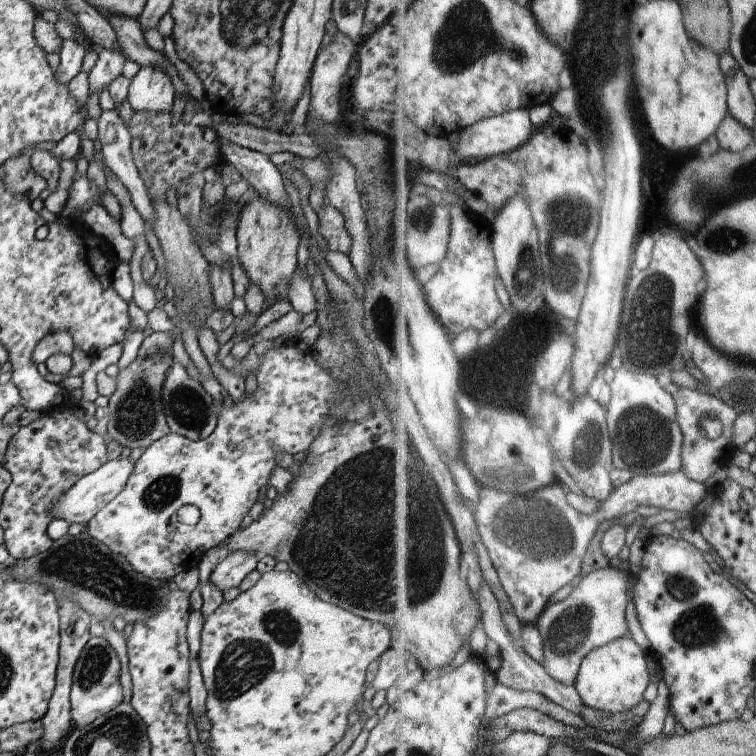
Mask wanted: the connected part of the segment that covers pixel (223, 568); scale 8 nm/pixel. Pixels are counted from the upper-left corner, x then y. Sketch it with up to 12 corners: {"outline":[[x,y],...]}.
{"outline":[[238,550],[216,566],[209,580],[222,593],[237,588],[260,556]]}

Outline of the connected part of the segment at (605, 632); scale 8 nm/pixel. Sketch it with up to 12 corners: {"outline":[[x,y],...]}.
{"outline":[[632,576],[584,577],[538,623],[543,664],[575,685],[586,658],[630,632]]}

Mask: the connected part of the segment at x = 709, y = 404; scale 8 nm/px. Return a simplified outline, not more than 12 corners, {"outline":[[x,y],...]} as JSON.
{"outline":[[681,388],[684,471],[705,483],[742,451],[741,414],[710,391]]}

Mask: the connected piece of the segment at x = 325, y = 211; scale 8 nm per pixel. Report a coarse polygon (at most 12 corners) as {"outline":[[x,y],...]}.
{"outline":[[327,200],[316,215],[328,251],[348,255],[355,237]]}

